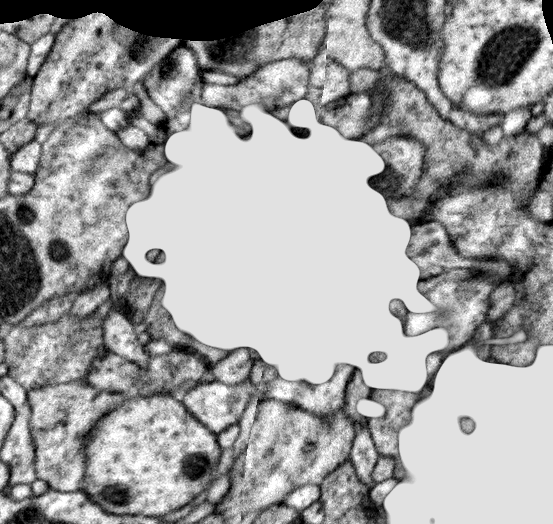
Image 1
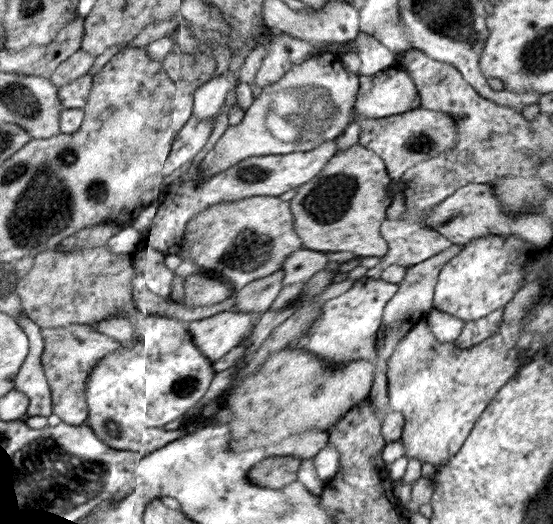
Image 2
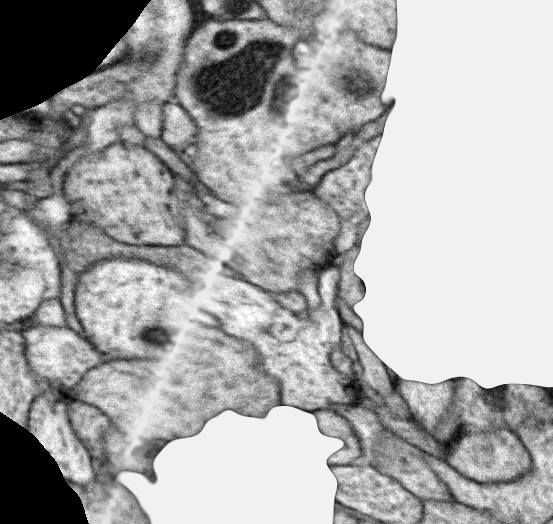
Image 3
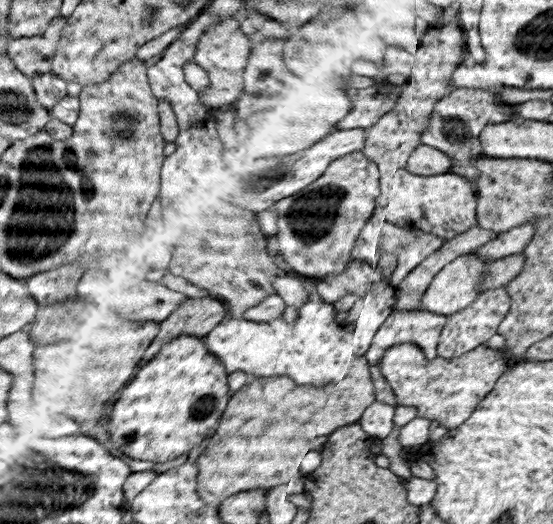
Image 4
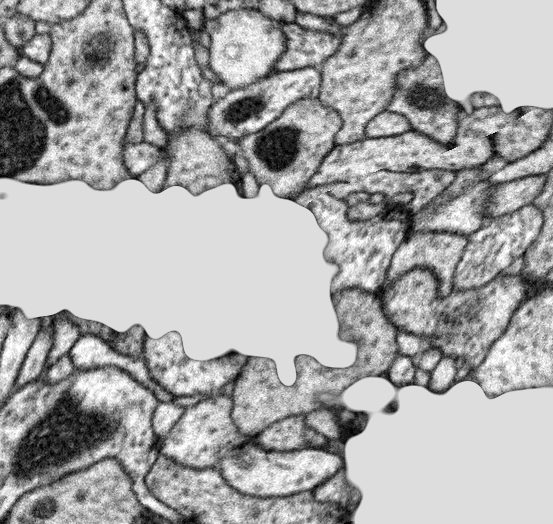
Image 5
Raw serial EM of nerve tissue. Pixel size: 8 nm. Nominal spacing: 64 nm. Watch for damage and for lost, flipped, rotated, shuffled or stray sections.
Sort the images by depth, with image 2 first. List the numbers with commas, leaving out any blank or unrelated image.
2, 1, 4, 5, 3

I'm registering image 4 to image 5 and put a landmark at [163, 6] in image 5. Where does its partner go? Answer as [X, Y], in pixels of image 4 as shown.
[193, 91]

